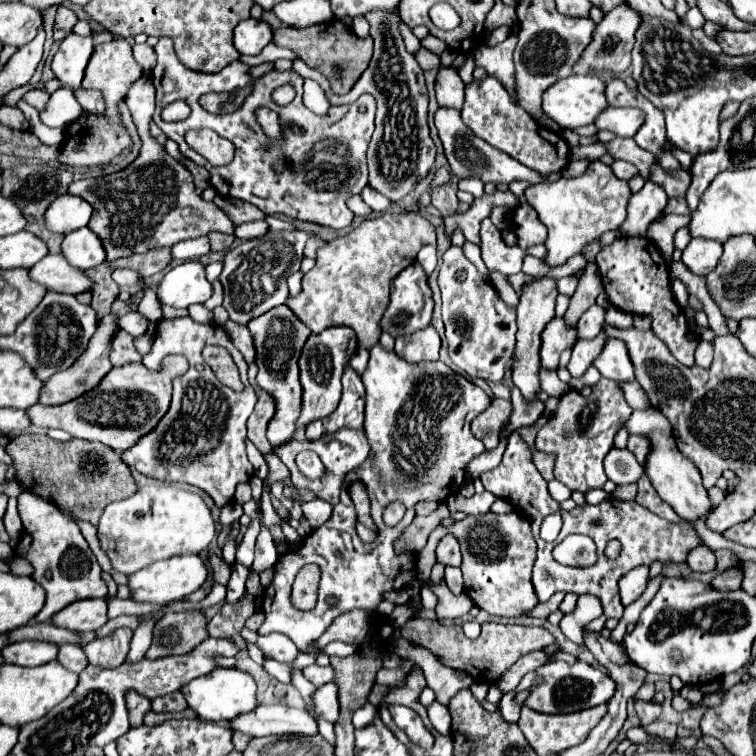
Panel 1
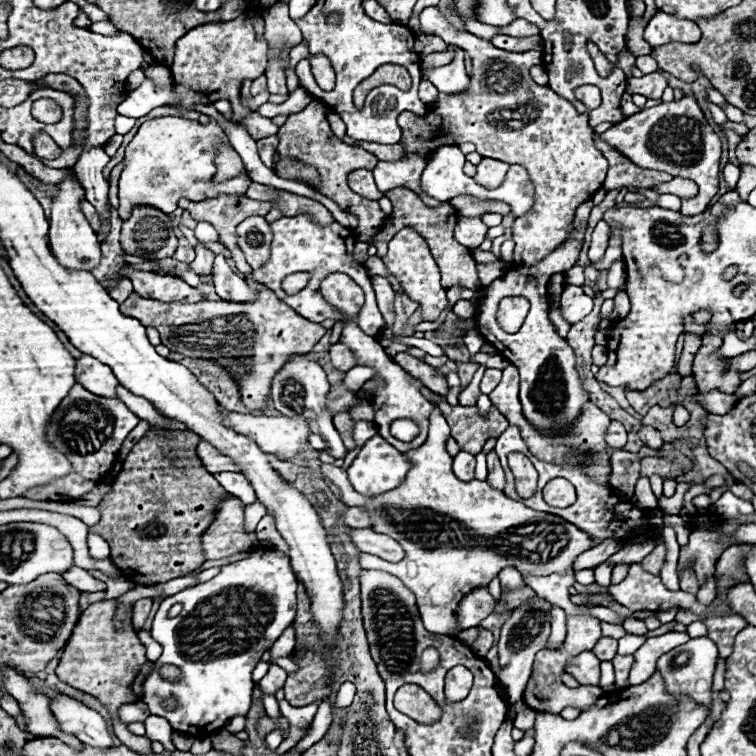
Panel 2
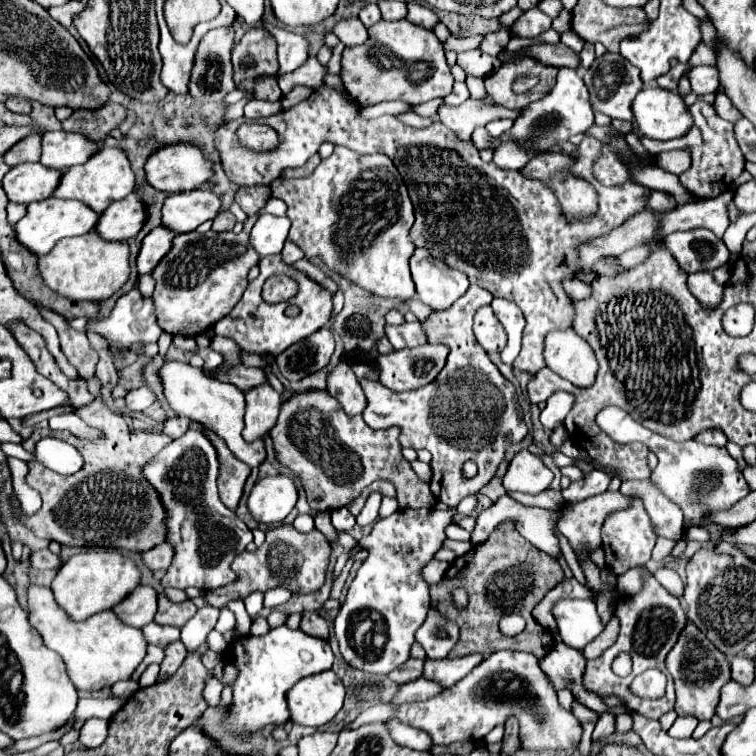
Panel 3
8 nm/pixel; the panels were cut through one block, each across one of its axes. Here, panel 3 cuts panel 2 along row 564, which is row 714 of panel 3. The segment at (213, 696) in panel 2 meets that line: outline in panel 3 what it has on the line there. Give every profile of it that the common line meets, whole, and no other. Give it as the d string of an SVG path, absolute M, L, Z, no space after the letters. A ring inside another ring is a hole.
M288 626L272 628L266 636L244 636L236 640L224 656L228 664L238 664L238 684L232 684L232 704L228 706L224 730L234 736L250 736L270 724L284 724L290 720L286 706L286 692L302 678L330 670L334 654L324 640L304 634L302 630L290 630Z

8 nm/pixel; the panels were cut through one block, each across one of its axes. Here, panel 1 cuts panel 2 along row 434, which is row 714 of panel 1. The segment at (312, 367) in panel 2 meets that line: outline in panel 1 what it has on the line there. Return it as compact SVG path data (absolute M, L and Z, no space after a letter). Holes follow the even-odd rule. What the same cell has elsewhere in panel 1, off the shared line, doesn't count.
M334 682L324 684L316 690L314 694L314 706L316 712L328 720L328 722L336 722L338 720L338 712L340 712L340 704L338 704L338 686Z

